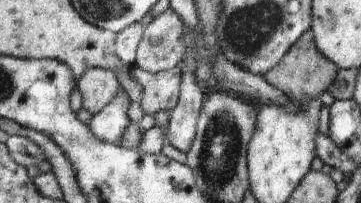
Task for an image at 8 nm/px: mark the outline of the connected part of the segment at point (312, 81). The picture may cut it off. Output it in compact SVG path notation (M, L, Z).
M308 29L304 32L299 42L288 50L283 60L274 65L263 74L264 80L282 91L288 99L296 102L310 101L312 97L318 97L319 92L324 92L332 81L338 68L320 52L316 46L314 32Z

